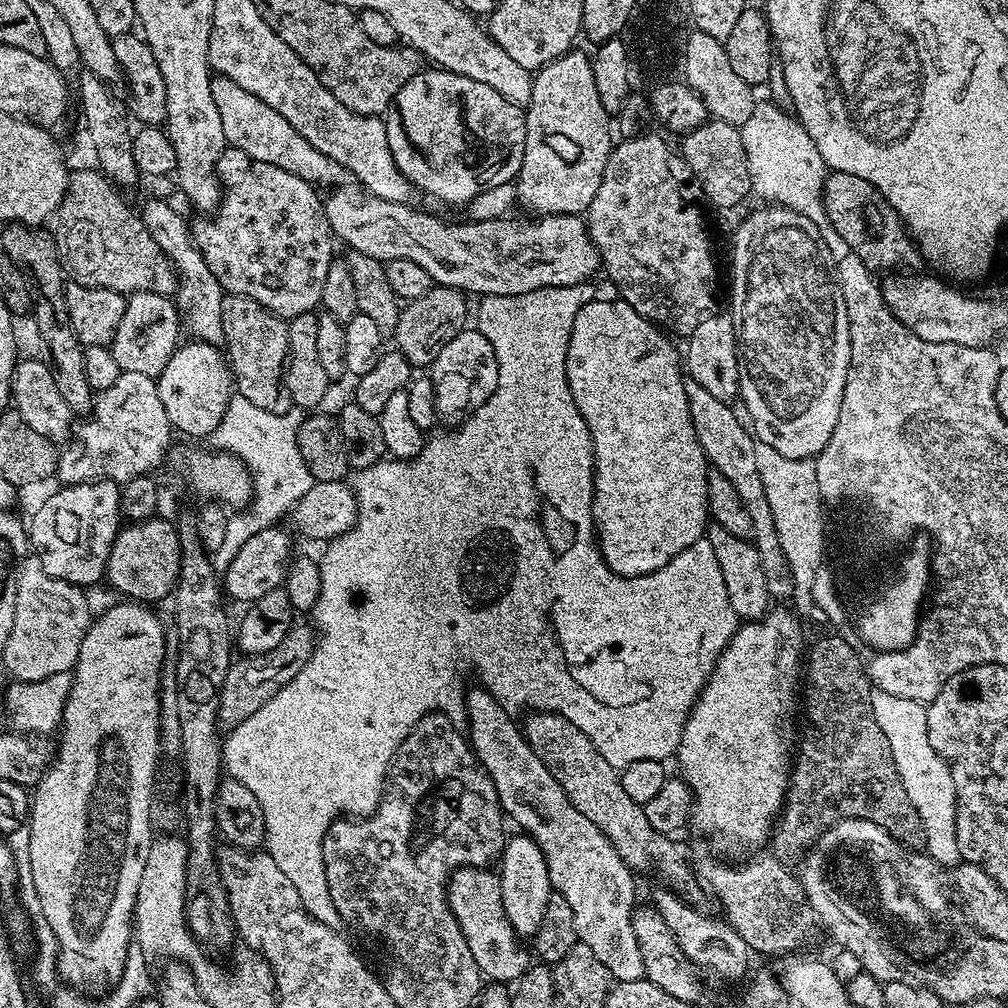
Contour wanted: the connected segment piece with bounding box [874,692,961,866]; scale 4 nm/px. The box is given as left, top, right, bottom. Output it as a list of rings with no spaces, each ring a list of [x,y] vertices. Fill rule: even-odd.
[[[881,692],[874,702],[876,717],[879,717],[883,730],[891,737],[895,747],[899,771],[904,775],[904,782],[915,803],[921,825],[925,827],[922,837],[929,856],[943,866],[961,863],[958,840],[956,838],[956,787],[944,759],[930,746],[926,718],[928,709],[910,698],[898,698],[894,694]]]

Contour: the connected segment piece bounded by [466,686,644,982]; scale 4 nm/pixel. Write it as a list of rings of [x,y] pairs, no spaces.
[[[482,686],[468,696],[468,730],[466,736],[472,745],[476,759],[486,770],[486,774],[494,782],[494,790],[500,799],[500,807],[507,819],[517,824],[519,831],[528,835],[535,844],[544,852],[546,866],[550,874],[550,882],[556,893],[566,898],[570,911],[574,914],[574,930],[577,941],[590,946],[590,951],[601,960],[602,966],[612,975],[613,981],[642,980],[644,967],[642,966],[642,950],[638,950],[638,938],[634,938],[632,929],[632,914],[637,907],[636,884],[634,873],[626,862],[614,850],[614,846],[583,814],[578,814],[566,798],[562,786],[554,782],[550,770],[542,764],[534,754],[524,736],[521,725],[512,721],[509,709],[501,701],[496,700]]]

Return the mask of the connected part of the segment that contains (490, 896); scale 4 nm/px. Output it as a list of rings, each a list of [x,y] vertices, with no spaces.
[[[457,868],[448,877],[448,905],[462,930],[462,938],[466,938],[466,946],[470,946],[470,954],[481,977],[492,982],[515,982],[527,971],[530,952],[520,945],[523,944],[521,937],[516,935],[506,918],[506,910],[502,906],[502,886],[495,871]]]

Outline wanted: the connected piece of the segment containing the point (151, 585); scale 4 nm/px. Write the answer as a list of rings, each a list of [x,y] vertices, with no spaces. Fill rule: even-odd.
[[[157,514],[152,517],[151,520],[137,520],[135,522],[128,522],[121,527],[120,531],[116,533],[114,542],[110,546],[110,554],[108,555],[108,566],[106,569],[106,580],[107,583],[112,583],[118,591],[121,592],[121,597],[127,598],[132,602],[153,602],[152,600],[164,600],[173,595],[174,589],[176,587],[176,580],[180,576],[180,535],[176,532],[175,523],[170,519],[163,520],[163,515]]]

